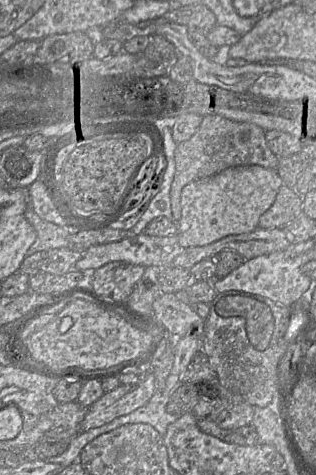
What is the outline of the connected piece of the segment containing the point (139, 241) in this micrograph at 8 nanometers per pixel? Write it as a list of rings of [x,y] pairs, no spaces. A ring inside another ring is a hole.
[[[145,233],[131,234],[120,241],[94,245],[85,250],[73,270],[98,269],[103,265],[122,261],[135,265],[170,267],[182,252],[177,236],[151,236]]]

